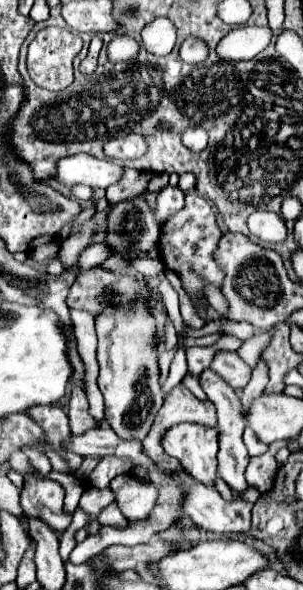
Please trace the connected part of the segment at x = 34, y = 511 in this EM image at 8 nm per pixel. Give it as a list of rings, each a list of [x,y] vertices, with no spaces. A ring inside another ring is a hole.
[[[39,473],[23,475],[21,507],[25,513],[43,519],[55,531],[65,531],[71,523],[71,517],[63,515],[63,497],[65,491],[57,481]]]

